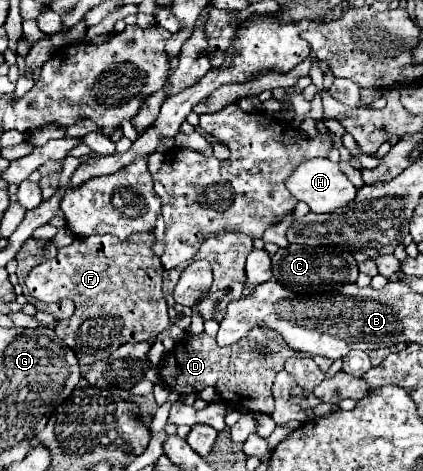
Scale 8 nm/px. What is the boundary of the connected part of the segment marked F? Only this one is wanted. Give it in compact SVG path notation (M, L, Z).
M94 234L88 238L76 238L70 246L60 248L58 256L46 260L32 268L26 278L26 288L30 296L45 302L54 303L62 298L70 298L76 304L72 318L56 322L54 330L58 338L72 348L82 368L92 366L94 362L112 356L126 342L144 342L156 338L164 328L170 326L168 306L162 294L162 264L160 258L152 252L154 234L142 234L140 238L132 238L132 242L120 242L112 234Z

